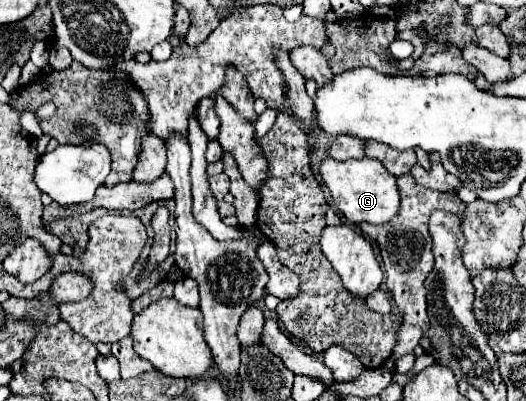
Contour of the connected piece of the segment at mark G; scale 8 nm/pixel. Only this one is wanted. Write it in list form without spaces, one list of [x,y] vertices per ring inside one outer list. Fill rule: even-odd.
[[[328,157],[320,165],[320,175],[334,199],[336,209],[356,225],[360,223],[386,225],[392,217],[400,213],[400,191],[396,185],[396,177],[392,177],[380,161],[364,157],[340,163]]]

